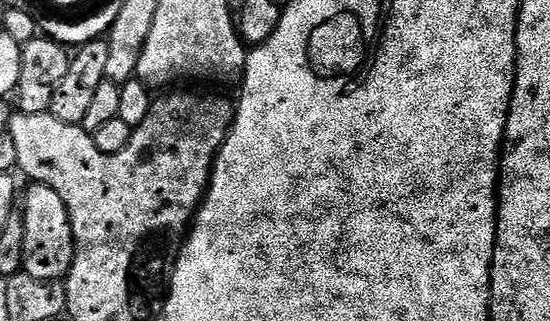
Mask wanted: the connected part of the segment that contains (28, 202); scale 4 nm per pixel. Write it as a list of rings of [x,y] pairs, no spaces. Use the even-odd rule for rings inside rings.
[[[38,183],[28,184],[21,197],[21,212],[25,223],[25,255],[22,272],[33,275],[33,279],[63,281],[71,272],[75,258],[75,240],[71,230],[71,216],[57,191],[53,187]]]

